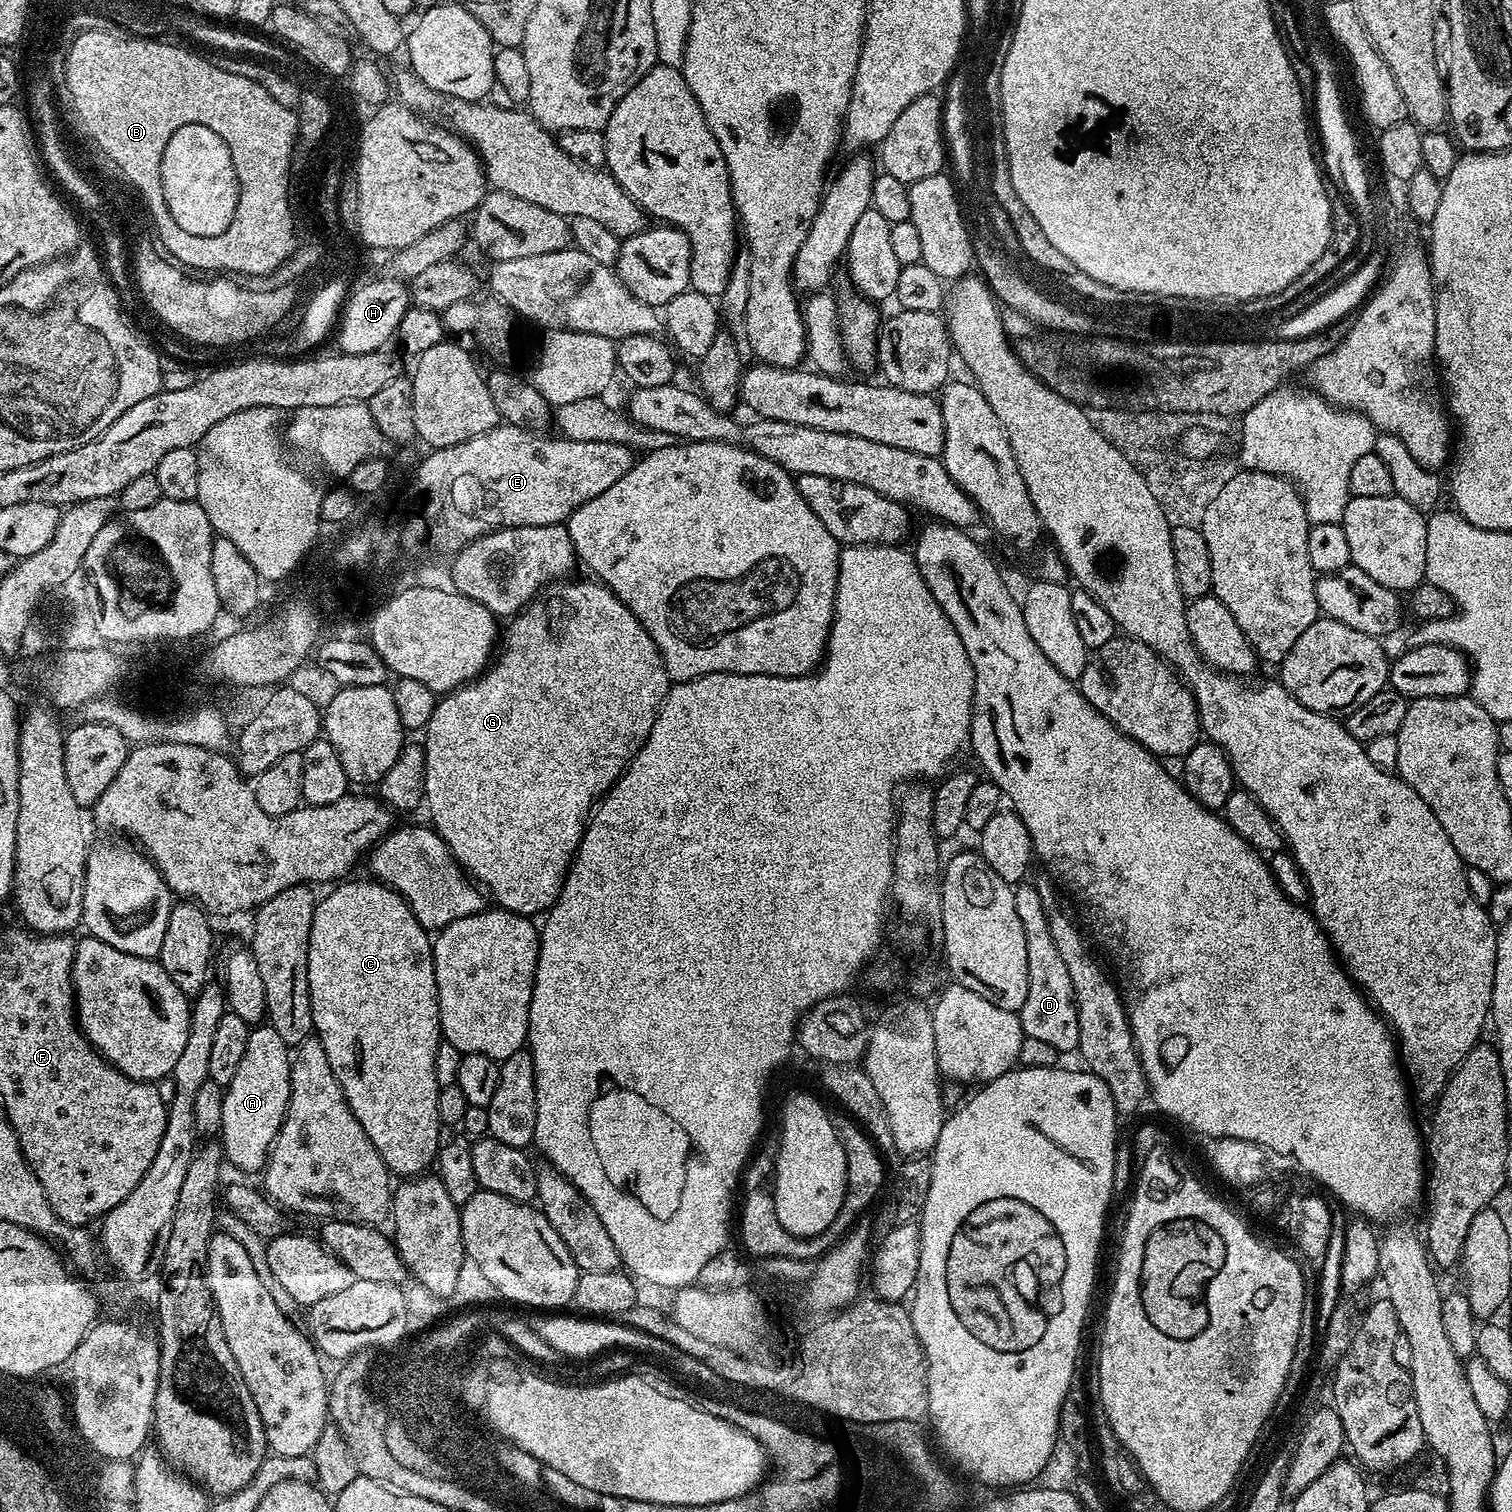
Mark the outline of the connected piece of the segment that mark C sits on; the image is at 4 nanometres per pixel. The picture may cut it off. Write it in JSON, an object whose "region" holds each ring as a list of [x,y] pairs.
{"region":[[[375,878],[352,879],[337,883],[333,892],[316,901],[308,939],[312,1027],[326,1050],[326,1058],[330,1058],[330,1070],[342,1086],[354,1118],[374,1142],[389,1173],[396,1178],[415,1178],[437,1163],[442,1143],[438,1114],[441,1086],[434,1074],[434,1054],[438,1054],[442,1033],[432,940],[429,929],[420,925],[393,888]]]}

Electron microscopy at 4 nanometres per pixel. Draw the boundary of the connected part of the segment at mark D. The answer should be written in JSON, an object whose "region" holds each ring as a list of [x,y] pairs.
{"region":[[[1028,882],[1015,885],[1014,906],[1018,909],[1018,918],[1022,921],[1022,934],[1026,934],[1026,974],[1029,985],[1026,986],[1026,1002],[1019,1010],[1020,1025],[1025,1036],[1039,1038],[1040,1041],[1054,1046],[1057,1054],[1075,1053],[1080,1047],[1078,1038],[1078,1010],[1074,984],[1070,982],[1070,970],[1050,938],[1048,925],[1049,911],[1046,902],[1041,899],[1036,888]]]}

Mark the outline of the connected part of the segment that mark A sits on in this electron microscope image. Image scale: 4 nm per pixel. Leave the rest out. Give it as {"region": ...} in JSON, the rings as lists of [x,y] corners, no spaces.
{"region":[[[256,1026],[252,1028],[250,1038],[246,1042],[246,1051],[234,1078],[223,1089],[222,1118],[218,1133],[219,1143],[222,1145],[222,1156],[236,1168],[244,1172],[259,1173],[268,1162],[268,1154],[272,1151],[272,1144],[280,1133],[284,1115],[290,1102],[290,1070],[292,1069],[292,1056],[290,1046],[282,1042],[282,1038],[270,1026]]]}

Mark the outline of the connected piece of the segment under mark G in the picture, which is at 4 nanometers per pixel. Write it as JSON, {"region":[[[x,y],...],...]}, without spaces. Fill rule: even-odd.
{"region":[[[591,579],[575,580],[553,583],[543,589],[523,610],[511,617],[507,621],[508,629],[505,632],[503,629],[498,651],[490,667],[481,672],[475,680],[468,681],[452,692],[443,693],[436,701],[434,714],[430,714],[427,728],[422,732],[426,754],[424,804],[432,815],[431,827],[435,828],[448,849],[456,855],[456,860],[469,877],[483,885],[490,896],[492,891],[493,898],[500,903],[497,905],[503,911],[529,918],[536,918],[539,912],[547,913],[556,904],[564,879],[568,877],[568,869],[576,857],[580,839],[584,836],[586,817],[593,811],[597,801],[624,773],[629,762],[636,757],[638,750],[646,742],[670,687],[662,654],[654,638],[650,638],[650,634],[642,626],[642,622],[638,622],[634,613],[603,584]]]}

